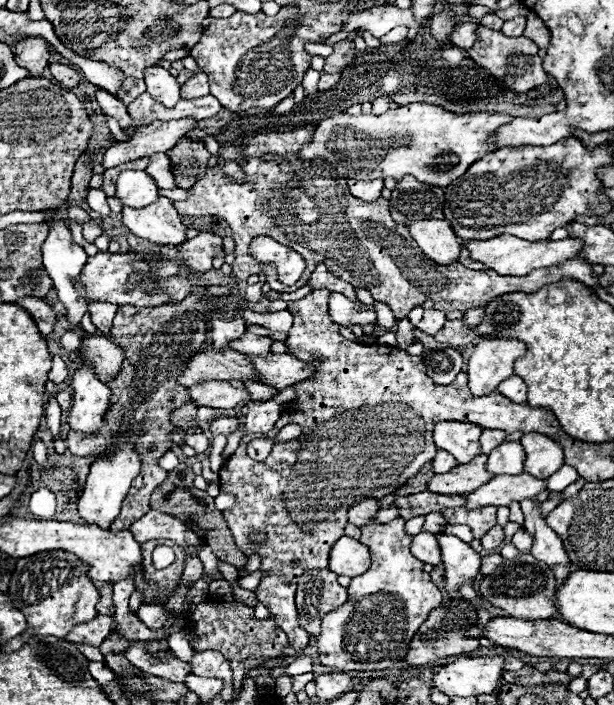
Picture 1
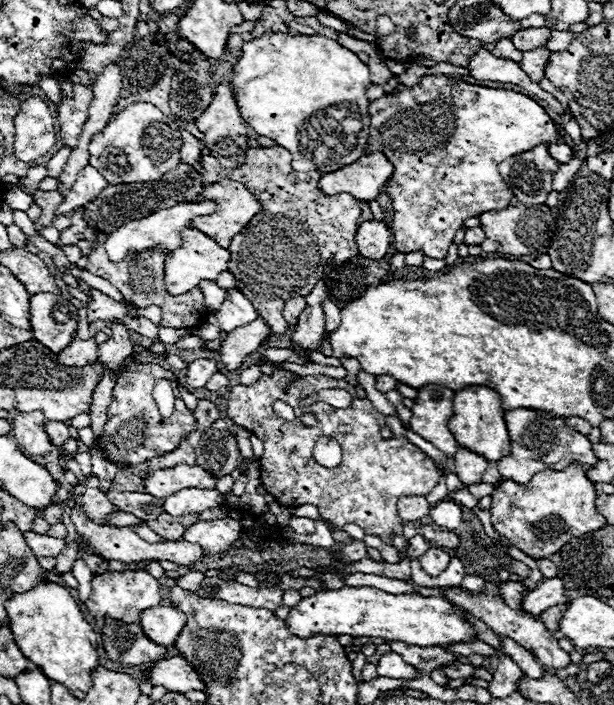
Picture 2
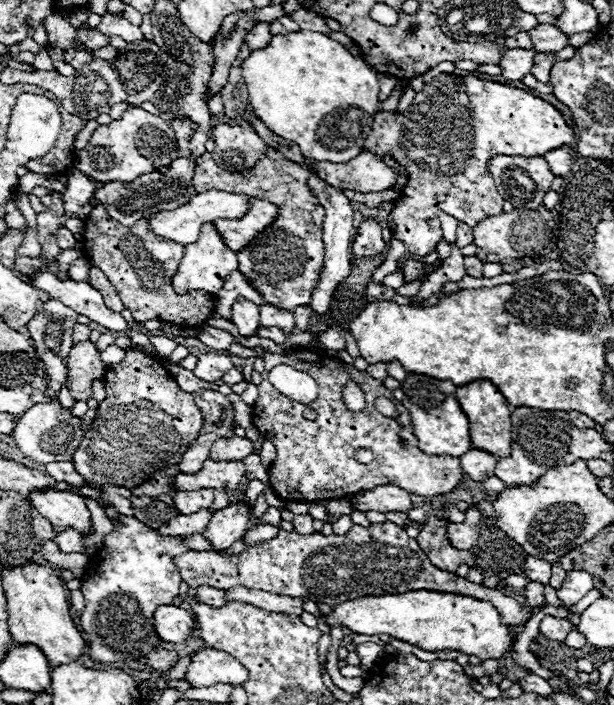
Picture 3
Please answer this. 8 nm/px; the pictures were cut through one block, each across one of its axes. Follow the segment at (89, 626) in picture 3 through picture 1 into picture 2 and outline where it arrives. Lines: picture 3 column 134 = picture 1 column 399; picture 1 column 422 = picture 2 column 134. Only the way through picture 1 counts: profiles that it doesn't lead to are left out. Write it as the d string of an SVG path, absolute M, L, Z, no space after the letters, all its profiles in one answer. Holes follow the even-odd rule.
M110 562L110 572L96 574L92 578L92 596L84 604L96 620L102 620L108 614L116 620L132 624L132 622L140 622L142 610L148 610L160 604L162 594L160 594L160 584L156 582L156 578L150 576L148 572L132 570L134 566L136 564Z

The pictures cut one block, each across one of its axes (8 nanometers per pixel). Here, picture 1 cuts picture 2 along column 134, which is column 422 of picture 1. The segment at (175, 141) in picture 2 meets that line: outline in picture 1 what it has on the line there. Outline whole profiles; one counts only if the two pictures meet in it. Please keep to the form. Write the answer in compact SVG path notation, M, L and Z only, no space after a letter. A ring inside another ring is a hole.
M414 102L388 110L380 116L358 114L350 116L346 112L334 114L316 126L312 142L304 144L300 158L314 160L324 158L336 166L338 174L344 178L396 178L410 174L420 182L432 186L448 186L452 180L460 178L476 160L484 154L498 150L490 142L492 134L512 116L492 114L492 112L472 112L454 114L442 106Z

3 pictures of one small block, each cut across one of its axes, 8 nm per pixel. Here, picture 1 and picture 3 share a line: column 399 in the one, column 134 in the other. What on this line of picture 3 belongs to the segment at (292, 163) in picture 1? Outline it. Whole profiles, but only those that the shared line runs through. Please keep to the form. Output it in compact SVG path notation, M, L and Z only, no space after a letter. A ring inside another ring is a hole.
M94 206L84 224L86 258L106 274L134 320L146 322L148 318L160 318L162 322L174 322L180 326L200 326L206 322L214 310L212 294L194 290L182 296L172 290L172 276L178 270L186 246L154 234L148 218L142 218L134 226L120 226L120 222L110 218L104 206Z

